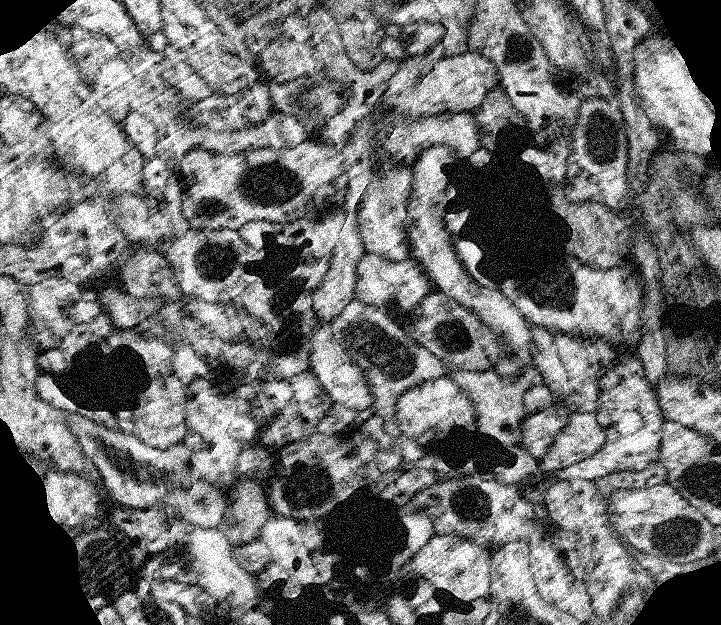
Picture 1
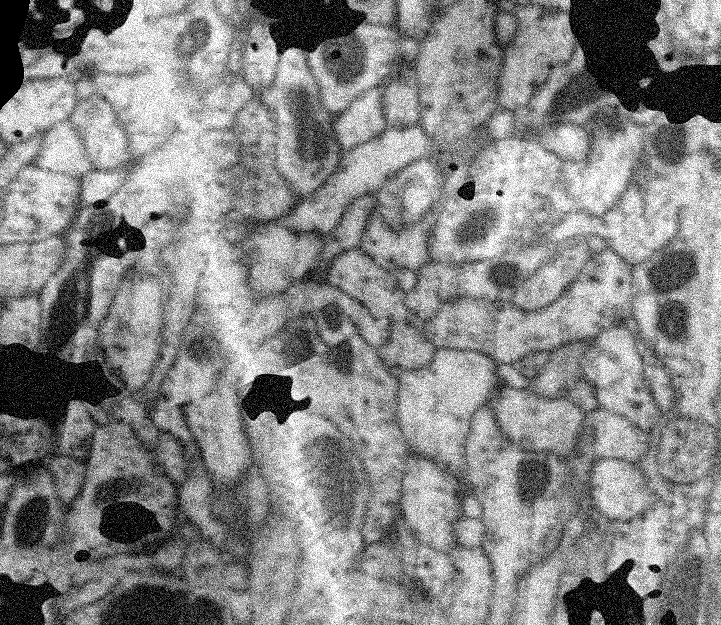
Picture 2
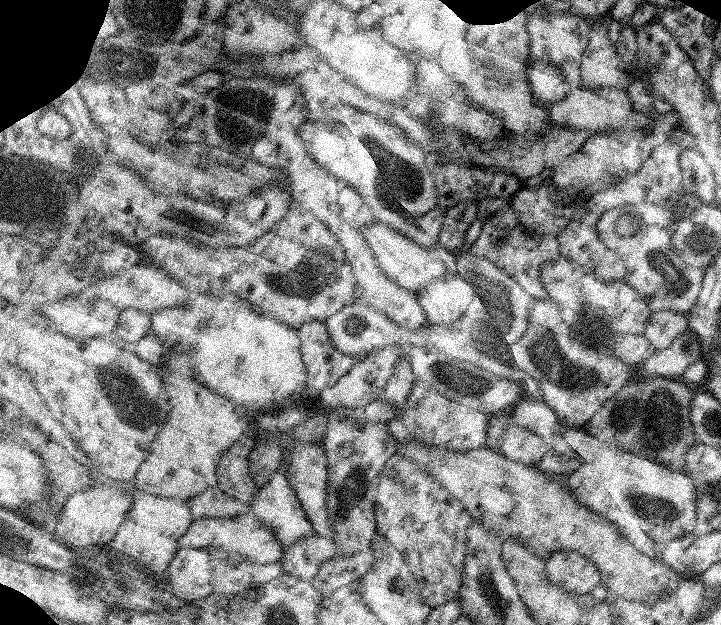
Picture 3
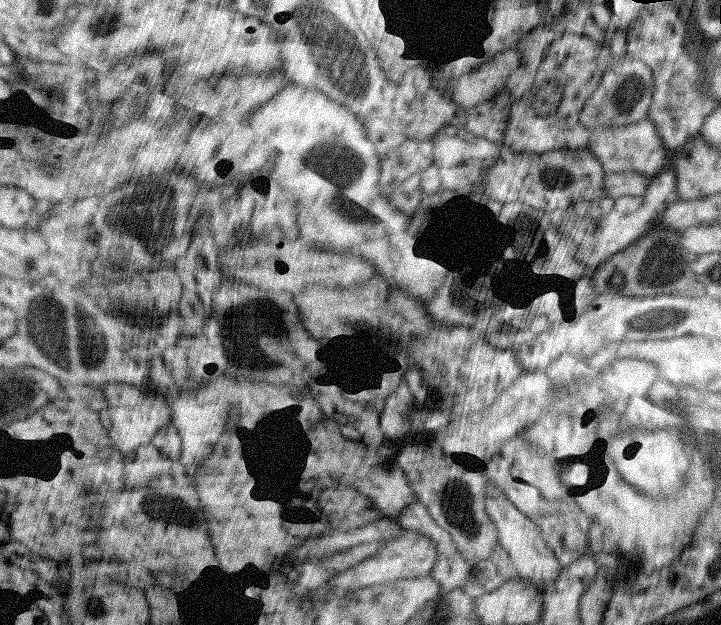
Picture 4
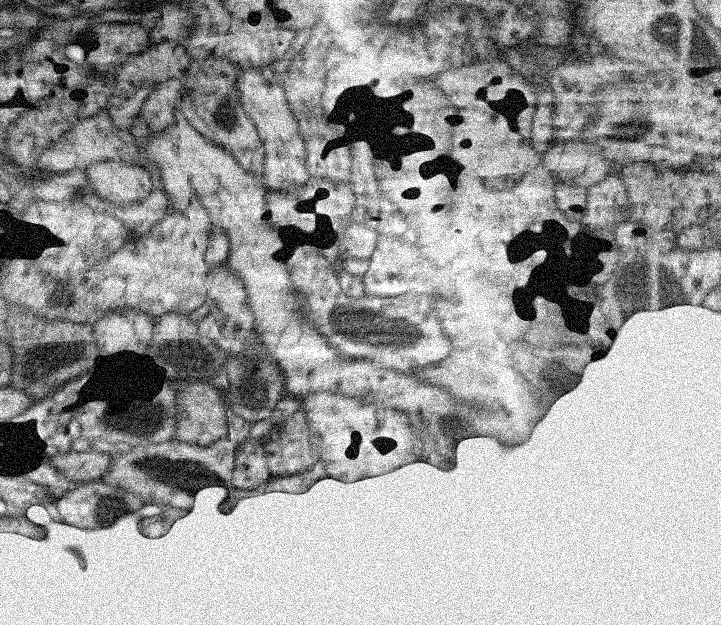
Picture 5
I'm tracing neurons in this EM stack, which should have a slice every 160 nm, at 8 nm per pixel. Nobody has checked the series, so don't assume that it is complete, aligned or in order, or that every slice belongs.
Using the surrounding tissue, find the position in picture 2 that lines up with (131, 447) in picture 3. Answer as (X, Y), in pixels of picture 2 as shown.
(565, 485)

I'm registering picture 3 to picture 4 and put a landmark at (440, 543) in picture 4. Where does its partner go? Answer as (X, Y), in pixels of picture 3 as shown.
(300, 535)

